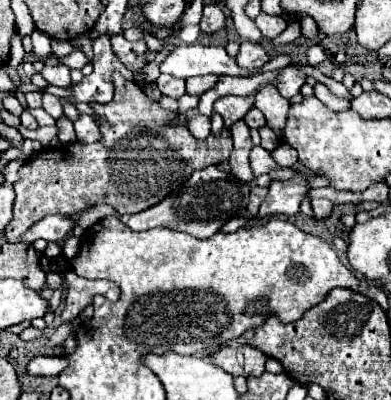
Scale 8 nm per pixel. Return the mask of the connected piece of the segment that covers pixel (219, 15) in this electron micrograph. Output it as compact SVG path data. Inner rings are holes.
M205 5L199 25L201 25L203 33L215 33L215 31L223 29L225 15L223 15L223 11L217 5Z

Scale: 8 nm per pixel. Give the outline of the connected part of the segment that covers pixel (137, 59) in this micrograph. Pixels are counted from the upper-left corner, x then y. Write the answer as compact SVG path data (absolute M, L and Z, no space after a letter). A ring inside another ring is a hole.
M113 35L111 37L111 45L113 45L113 51L115 55L119 57L119 61L131 71L131 73L139 73L145 65L147 65L147 59L143 61L143 55L147 53L147 45L145 41L127 41L125 37L121 35Z

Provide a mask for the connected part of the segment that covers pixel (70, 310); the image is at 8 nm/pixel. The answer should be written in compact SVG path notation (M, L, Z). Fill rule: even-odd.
M69 271L65 273L65 283L67 283L67 299L65 299L65 309L61 313L61 319L65 323L73 321L87 305L91 305L95 295L103 295L109 301L119 299L119 287L113 281L103 281L103 279L91 281Z

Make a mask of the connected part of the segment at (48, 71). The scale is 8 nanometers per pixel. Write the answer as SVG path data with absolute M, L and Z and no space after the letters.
M57 65L57 67L43 67L41 75L49 85L59 85L59 87L69 87L71 77L69 77L69 67L67 65Z

